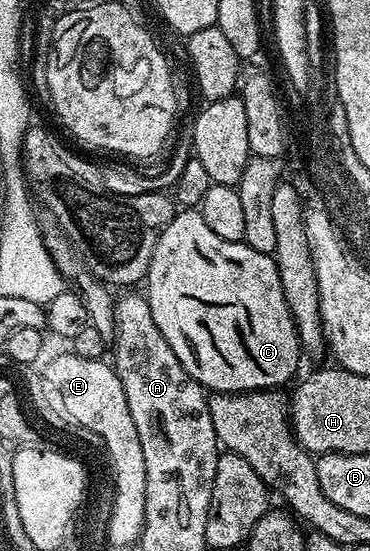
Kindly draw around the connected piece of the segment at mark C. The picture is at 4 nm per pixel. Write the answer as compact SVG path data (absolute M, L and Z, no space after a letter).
M184 207L177 212L172 221L166 228L160 232L158 243L154 247L154 255L150 259L150 267L146 278L146 296L150 303L150 315L154 315L154 323L158 331L170 343L170 351L178 355L182 367L196 380L199 385L203 385L205 390L212 393L253 393L256 389L274 389L279 390L280 385L284 385L296 373L296 368L300 365L302 350L300 348L300 336L296 330L296 320L292 317L290 307L286 303L286 295L282 291L282 283L278 275L276 258L271 253L254 251L245 241L227 241L218 239L210 227L206 227L206 219L202 219L199 208Z

